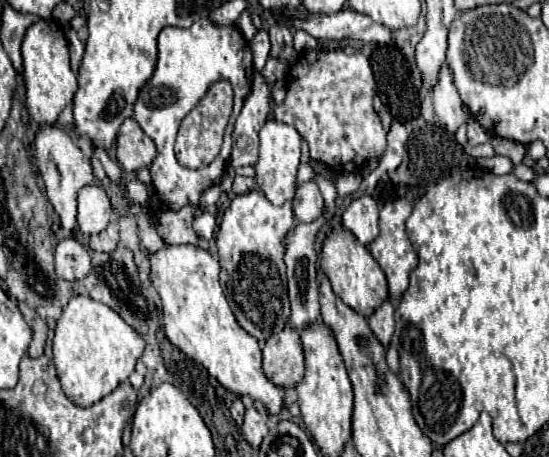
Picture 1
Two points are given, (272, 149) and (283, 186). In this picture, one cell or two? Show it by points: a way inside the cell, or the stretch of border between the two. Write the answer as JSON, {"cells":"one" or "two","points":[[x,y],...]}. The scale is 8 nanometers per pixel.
{"cells":"one","points":[[279,157]]}

